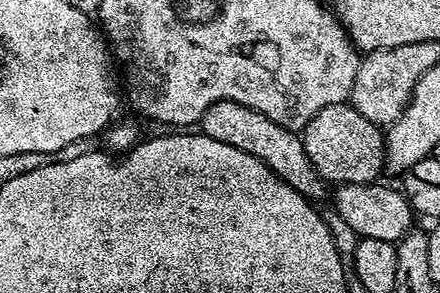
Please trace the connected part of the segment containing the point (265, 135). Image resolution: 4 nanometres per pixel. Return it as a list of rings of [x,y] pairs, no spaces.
[[[221,100],[204,110],[200,132],[208,138],[216,138],[216,142],[224,142],[224,146],[236,146],[236,150],[244,150],[244,154],[260,158],[264,166],[268,166],[281,180],[288,182],[288,186],[292,186],[292,190],[299,192],[304,199],[311,202],[327,199],[327,181],[318,175],[316,166],[312,166],[312,158],[308,158],[308,150],[304,150],[301,135],[280,126],[280,122],[272,122],[272,118],[264,118],[264,114],[248,106],[240,106],[240,102]]]

